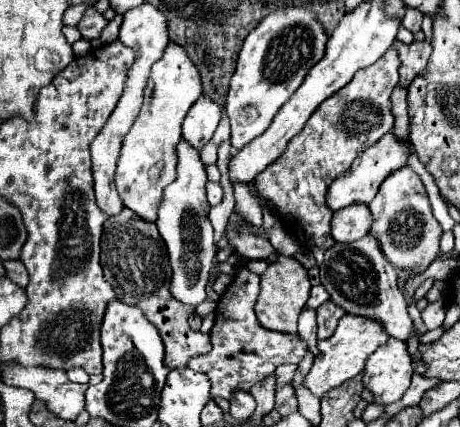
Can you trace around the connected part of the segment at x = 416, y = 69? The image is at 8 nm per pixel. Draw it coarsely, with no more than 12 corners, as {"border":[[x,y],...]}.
{"border":[[394,41],[402,67],[400,83],[408,87],[426,69],[432,45]]}

